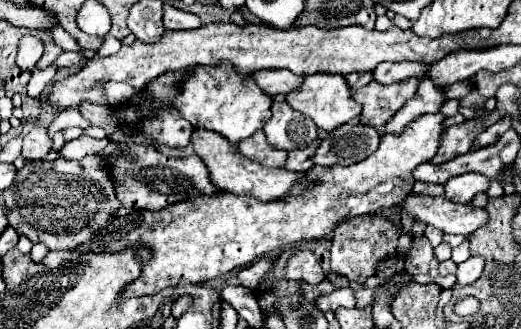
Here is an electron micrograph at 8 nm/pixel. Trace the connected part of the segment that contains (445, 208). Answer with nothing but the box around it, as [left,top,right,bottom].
[398,194,488,234]

